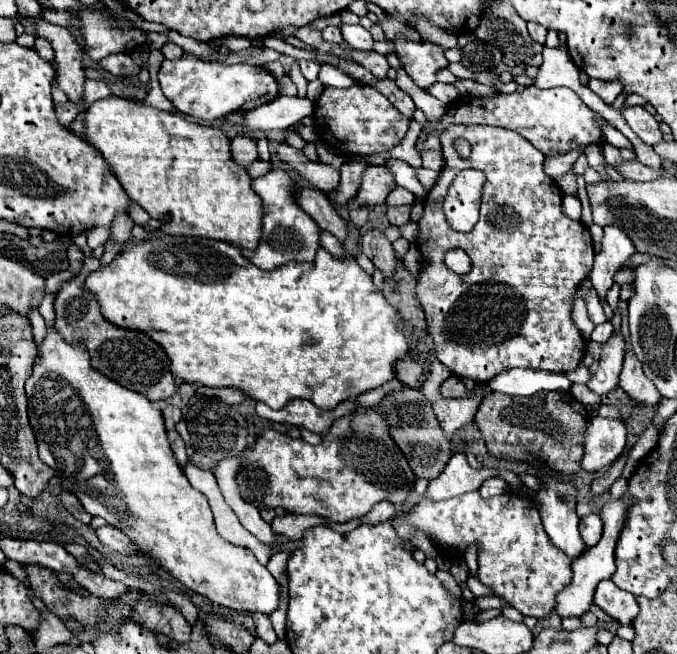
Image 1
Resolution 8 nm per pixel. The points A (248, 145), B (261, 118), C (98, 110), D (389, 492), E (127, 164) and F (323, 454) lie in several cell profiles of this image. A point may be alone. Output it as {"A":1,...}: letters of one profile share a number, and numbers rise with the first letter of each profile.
{"A":1,"B":2,"C":3,"D":4,"E":3,"F":4}

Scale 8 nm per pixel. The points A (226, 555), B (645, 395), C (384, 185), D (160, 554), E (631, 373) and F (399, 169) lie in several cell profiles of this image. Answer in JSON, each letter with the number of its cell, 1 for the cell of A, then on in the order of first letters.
{"A":1,"B":2,"C":3,"D":1,"E":2,"F":4}

